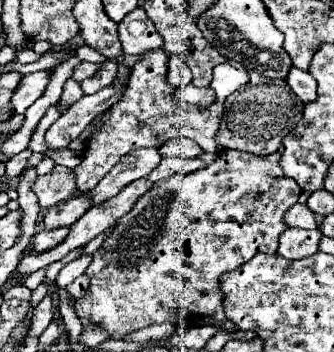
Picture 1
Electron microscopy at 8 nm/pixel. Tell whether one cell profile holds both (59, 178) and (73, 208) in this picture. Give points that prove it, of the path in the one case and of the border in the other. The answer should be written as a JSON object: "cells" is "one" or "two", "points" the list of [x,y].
{"cells":"two","points":[[44,212],[50,210],[52,207],[54,207],[54,205],[65,203],[66,201],[68,201],[68,199],[74,198],[79,192]]}

